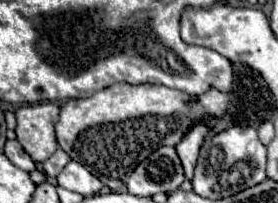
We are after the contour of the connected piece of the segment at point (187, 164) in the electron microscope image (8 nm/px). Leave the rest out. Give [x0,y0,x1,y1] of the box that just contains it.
[177,124,209,180]

